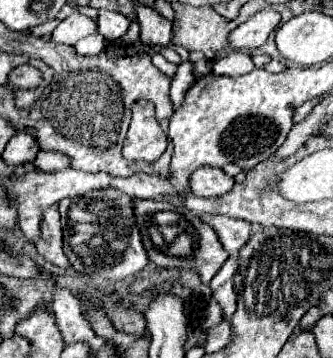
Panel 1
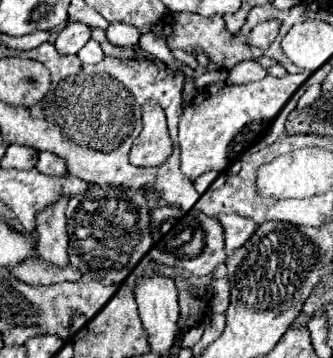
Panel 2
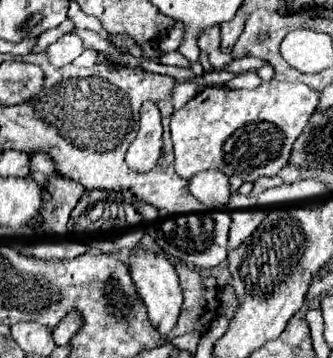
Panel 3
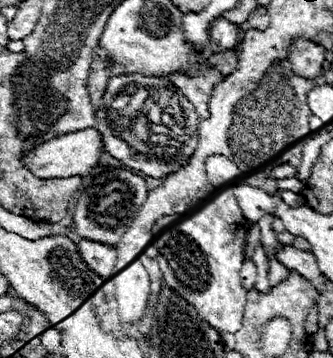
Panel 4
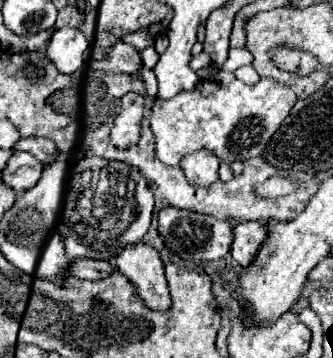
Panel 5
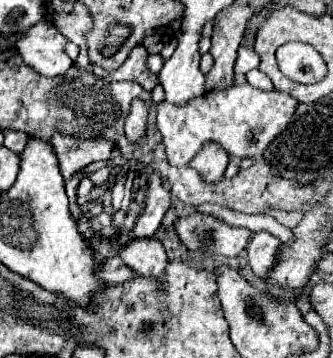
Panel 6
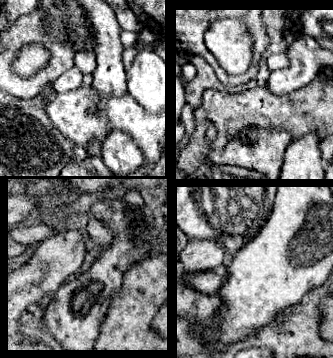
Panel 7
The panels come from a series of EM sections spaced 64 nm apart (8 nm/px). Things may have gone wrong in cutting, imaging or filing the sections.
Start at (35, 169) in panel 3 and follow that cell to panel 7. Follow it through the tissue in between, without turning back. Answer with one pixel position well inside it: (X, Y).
(327, 147)

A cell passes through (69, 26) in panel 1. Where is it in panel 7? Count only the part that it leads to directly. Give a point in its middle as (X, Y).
(306, 59)

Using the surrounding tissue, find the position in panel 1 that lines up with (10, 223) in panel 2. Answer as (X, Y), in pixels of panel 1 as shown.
(7, 220)

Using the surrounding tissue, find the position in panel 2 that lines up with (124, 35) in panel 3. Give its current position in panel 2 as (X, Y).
(128, 30)

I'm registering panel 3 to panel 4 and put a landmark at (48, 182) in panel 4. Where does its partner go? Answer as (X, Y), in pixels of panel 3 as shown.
(184, 293)

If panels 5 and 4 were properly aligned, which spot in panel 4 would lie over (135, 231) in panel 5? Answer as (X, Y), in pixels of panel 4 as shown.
(124, 152)

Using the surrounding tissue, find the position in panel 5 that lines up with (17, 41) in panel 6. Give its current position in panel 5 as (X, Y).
(33, 45)

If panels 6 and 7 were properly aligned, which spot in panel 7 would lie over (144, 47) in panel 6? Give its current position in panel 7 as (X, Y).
(197, 57)

